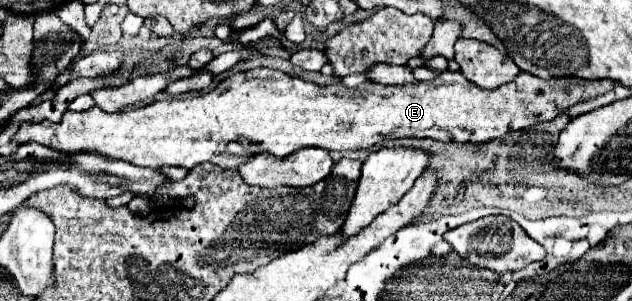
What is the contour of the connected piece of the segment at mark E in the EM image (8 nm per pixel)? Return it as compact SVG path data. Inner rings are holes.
M251 69L249 73L235 73L215 89L189 97L189 99L171 99L171 101L153 101L139 109L123 109L115 113L101 111L99 107L93 107L83 113L67 111L59 123L37 123L37 125L21 125L19 133L19 145L23 143L41 143L45 147L51 147L65 155L75 153L97 153L109 159L127 161L131 165L139 167L195 167L199 163L215 163L223 169L239 167L247 157L253 157L255 153L269 153L273 157L287 157L297 149L303 147L323 147L327 151L355 151L355 149L369 149L371 145L377 145L377 141L383 139L403 139L403 137L429 137L437 141L457 141L457 143L487 143L491 139L503 137L511 131L527 129L527 123L543 123L551 121L557 115L565 113L571 105L595 99L603 93L613 89L613 83L609 79L601 81L585 81L585 79L537 79L531 73L519 73L517 79L513 79L507 85L501 85L493 91L479 89L471 81L467 81L459 71L443 71L433 81L421 81L417 85L361 85L361 87L345 87L341 83L335 85L317 85L307 83L303 79L295 79L285 75L283 71L273 69ZM231 141L239 141L243 145L243 155L231 157L227 153L227 145Z

